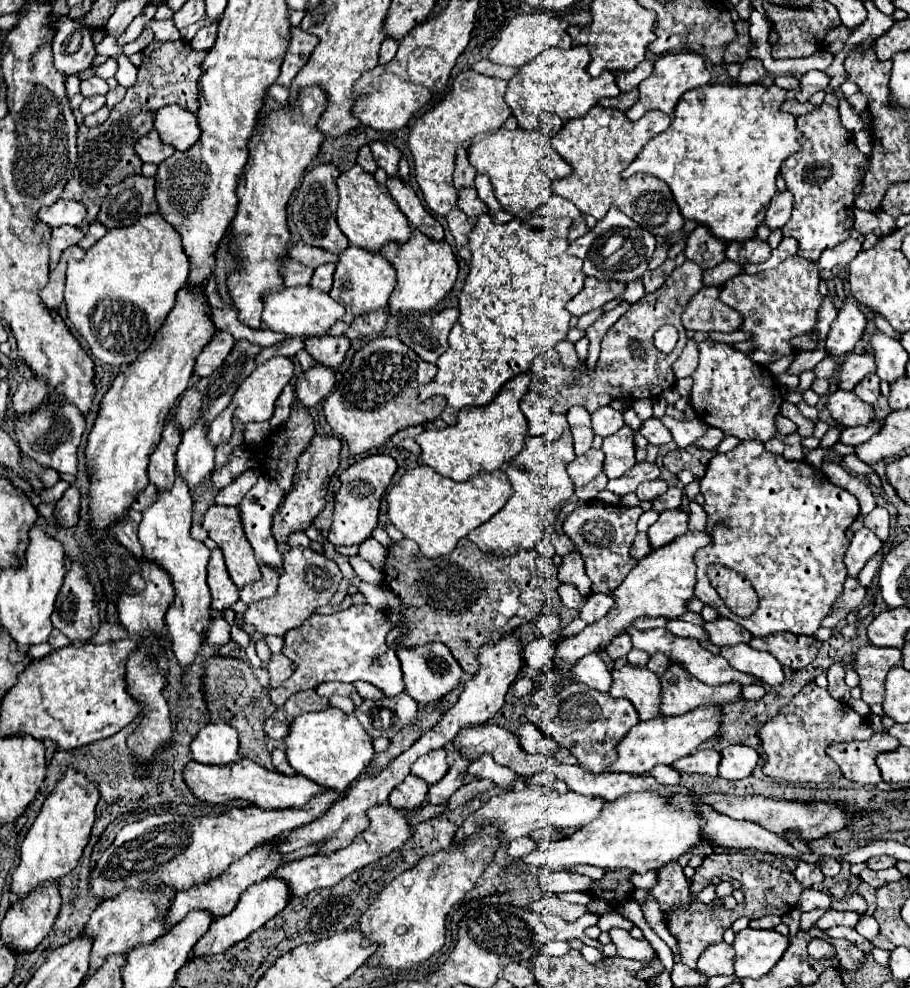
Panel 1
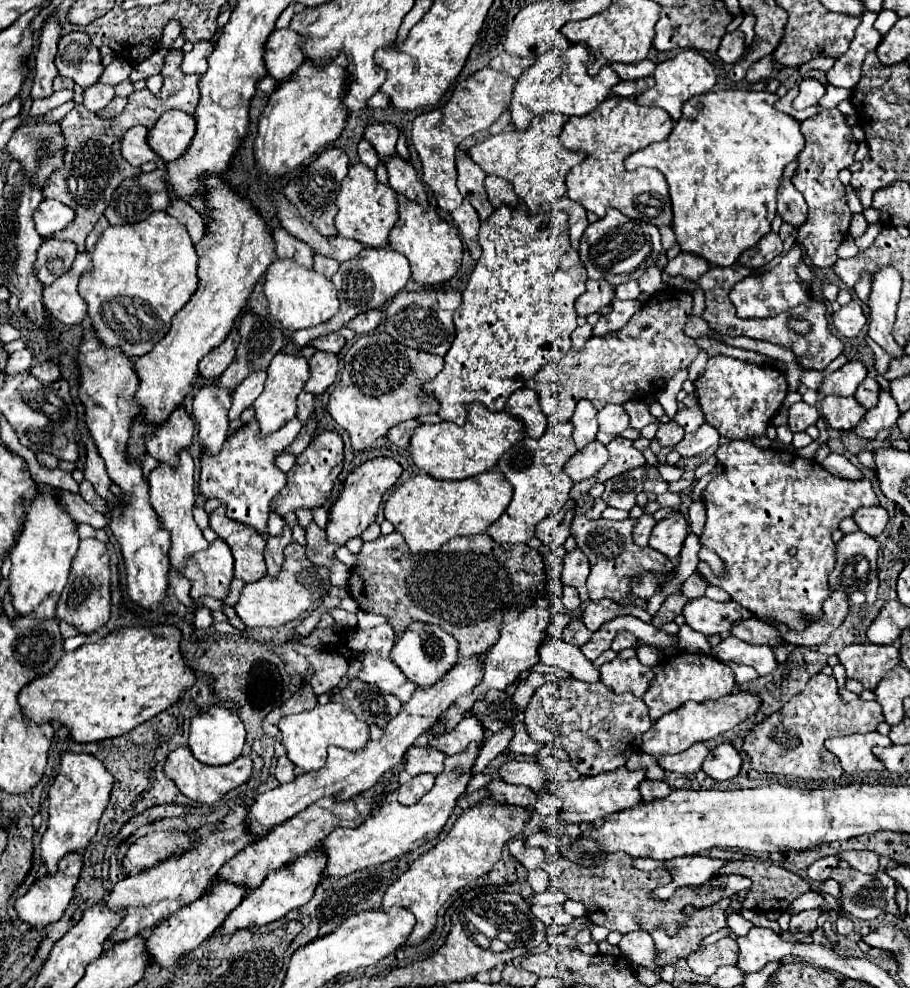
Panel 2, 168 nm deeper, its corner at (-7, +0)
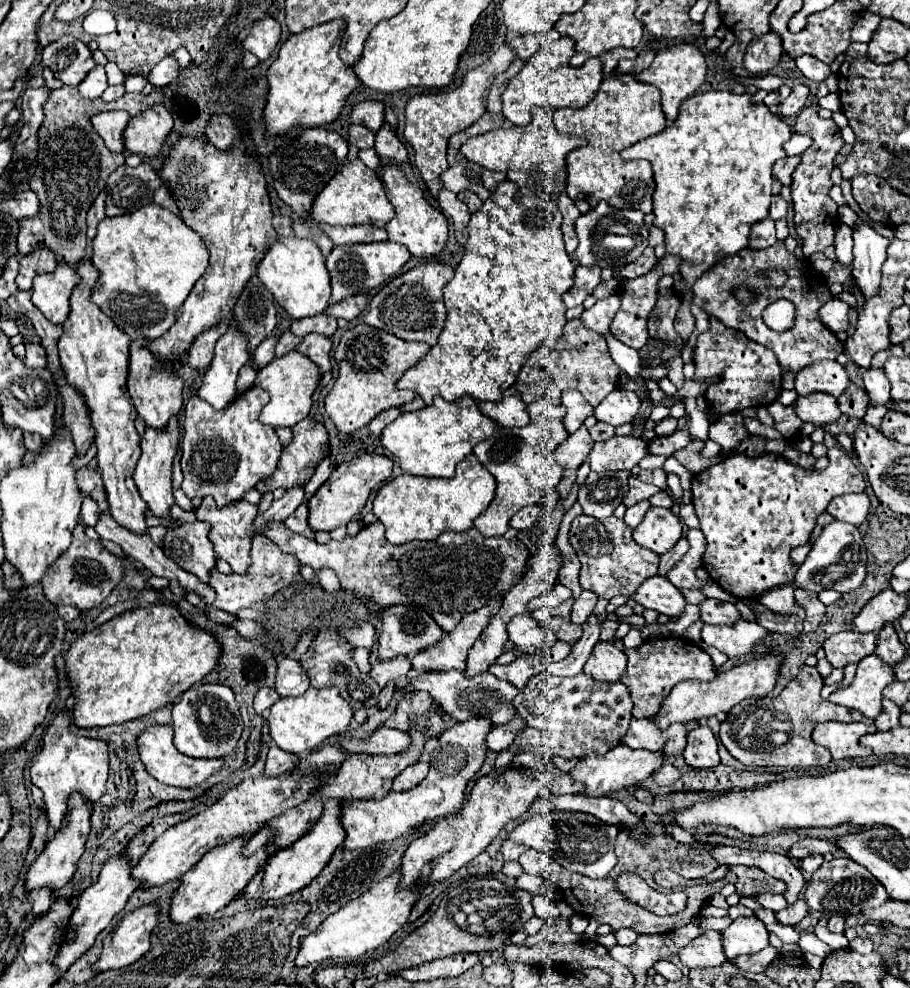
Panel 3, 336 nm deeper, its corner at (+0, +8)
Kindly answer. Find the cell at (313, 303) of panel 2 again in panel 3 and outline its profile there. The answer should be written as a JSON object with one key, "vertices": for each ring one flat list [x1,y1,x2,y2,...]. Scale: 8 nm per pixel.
{"vertices":[[296,236,276,240,258,266,260,282,274,294,276,302,292,316,306,318,322,314,330,300,330,274,316,242]]}

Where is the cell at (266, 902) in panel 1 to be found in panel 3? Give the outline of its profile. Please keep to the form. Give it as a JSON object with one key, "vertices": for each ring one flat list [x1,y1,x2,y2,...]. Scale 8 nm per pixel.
{"vertices":[[328,800,324,804,324,812,320,816,320,820,316,820,316,824,310,828,310,832,306,836,302,836,300,840,292,842,286,848,276,850,276,854,272,854,268,858,268,862,264,864,264,868,260,868,260,872,248,882,248,886,244,888,242,896,246,898,256,898,260,900,264,896,264,900,278,900,282,896,294,894,300,888,308,886,312,882,312,878,318,876,318,872,330,862,332,854,342,846,344,842,344,828,340,824,340,814,342,814,342,802,340,800]]}

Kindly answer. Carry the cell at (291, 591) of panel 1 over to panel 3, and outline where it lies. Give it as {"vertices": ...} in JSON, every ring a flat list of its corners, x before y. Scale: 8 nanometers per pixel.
{"vertices":[[254,534,252,536,250,558,252,558,252,562,250,562,250,566,248,566,244,576,238,576,238,574,220,574,216,568,212,570,208,584,216,592,216,600,212,602,214,608,220,608,224,612,234,614,240,608,250,608,254,604,262,604,262,602,270,600,278,590,286,588,296,578,296,574,300,574,300,562,294,556,288,556,288,554,280,552,280,548,276,544,272,544,262,534]]}

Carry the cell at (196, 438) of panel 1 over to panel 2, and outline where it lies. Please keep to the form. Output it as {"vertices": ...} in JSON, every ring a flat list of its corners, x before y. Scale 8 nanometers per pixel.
{"vertices":[[203,386,193,398,193,418,197,422,197,438,201,452,217,456,219,448,227,438,227,412,231,406,231,394,219,392,217,388]]}

